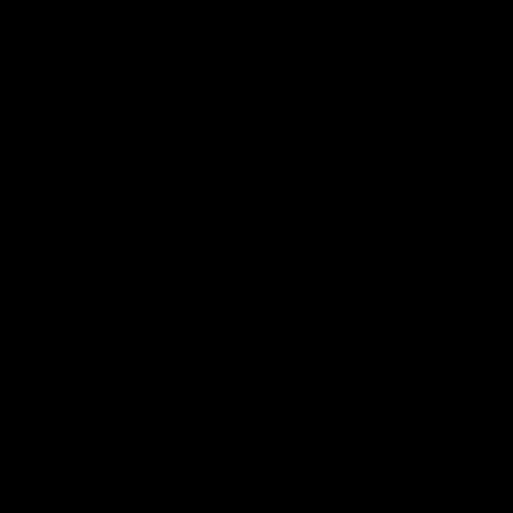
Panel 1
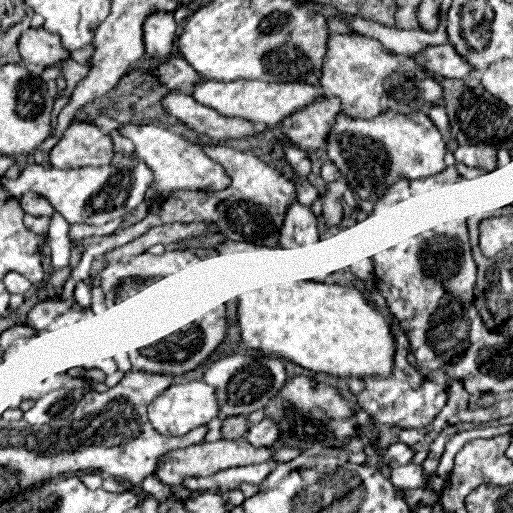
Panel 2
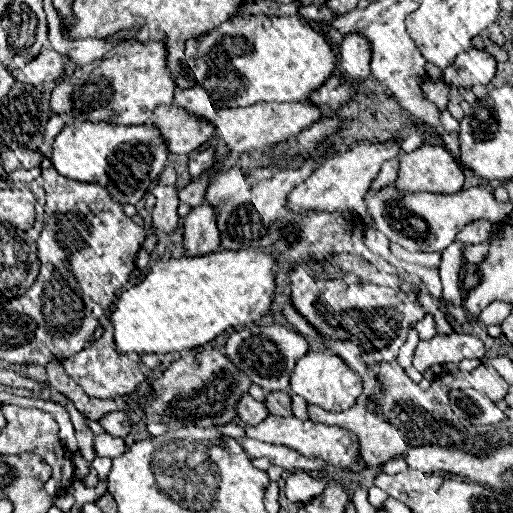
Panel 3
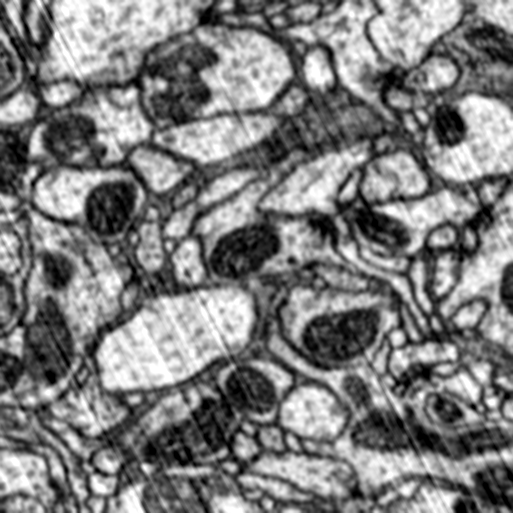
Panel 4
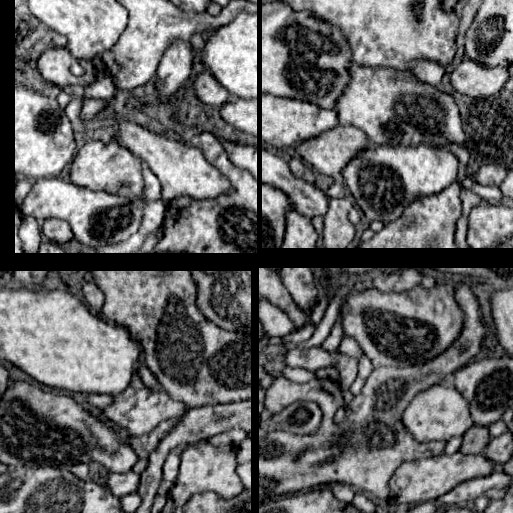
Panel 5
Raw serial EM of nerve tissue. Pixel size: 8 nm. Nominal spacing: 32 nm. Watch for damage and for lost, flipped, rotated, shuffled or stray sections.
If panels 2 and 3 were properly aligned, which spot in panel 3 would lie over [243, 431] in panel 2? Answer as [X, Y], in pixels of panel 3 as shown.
[268, 407]

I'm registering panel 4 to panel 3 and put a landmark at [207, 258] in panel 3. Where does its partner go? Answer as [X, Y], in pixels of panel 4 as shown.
[193, 294]

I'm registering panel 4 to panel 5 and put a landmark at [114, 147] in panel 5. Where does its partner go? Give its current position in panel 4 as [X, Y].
[382, 157]

